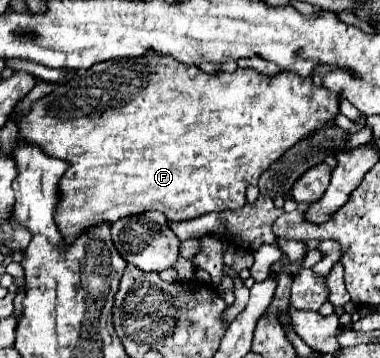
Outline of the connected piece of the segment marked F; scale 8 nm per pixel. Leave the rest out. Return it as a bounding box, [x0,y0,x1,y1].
[18,56,340,242]

